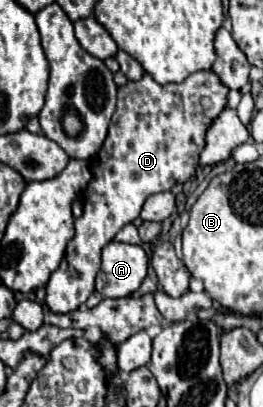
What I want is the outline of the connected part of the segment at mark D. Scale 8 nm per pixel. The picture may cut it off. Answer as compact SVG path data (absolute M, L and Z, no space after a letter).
M199 71L189 75L183 83L175 85L159 85L149 75L141 81L129 81L127 85L119 87L117 93L117 109L109 123L107 139L95 157L91 169L93 179L85 189L83 195L83 215L75 219L75 237L67 243L65 257L59 269L51 275L47 283L47 297L45 303L53 313L69 313L81 305L81 289L83 289L83 303L95 291L95 275L101 263L101 249L111 243L117 231L139 217L145 199L153 193L169 191L177 181L185 183L199 165L199 153L205 147L205 131L217 119L217 115L225 109L227 103L227 87L221 85L219 77L213 71Z

